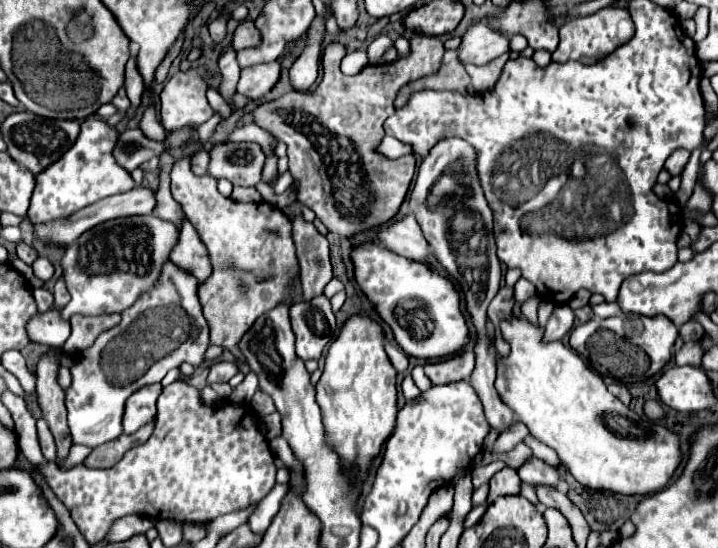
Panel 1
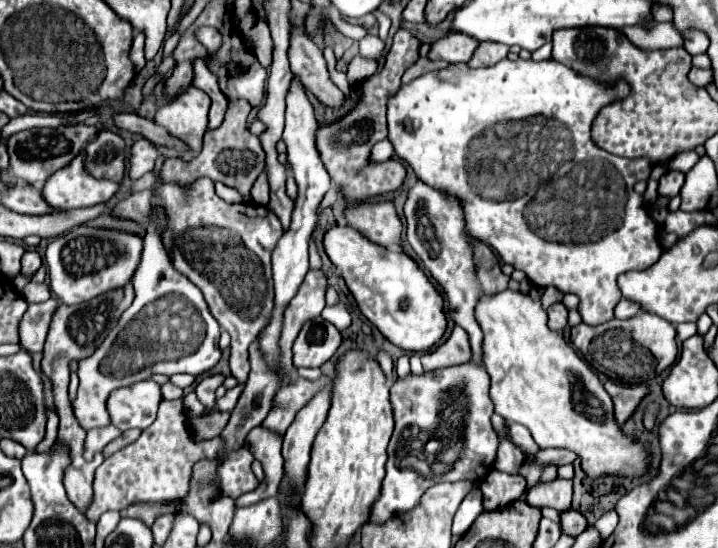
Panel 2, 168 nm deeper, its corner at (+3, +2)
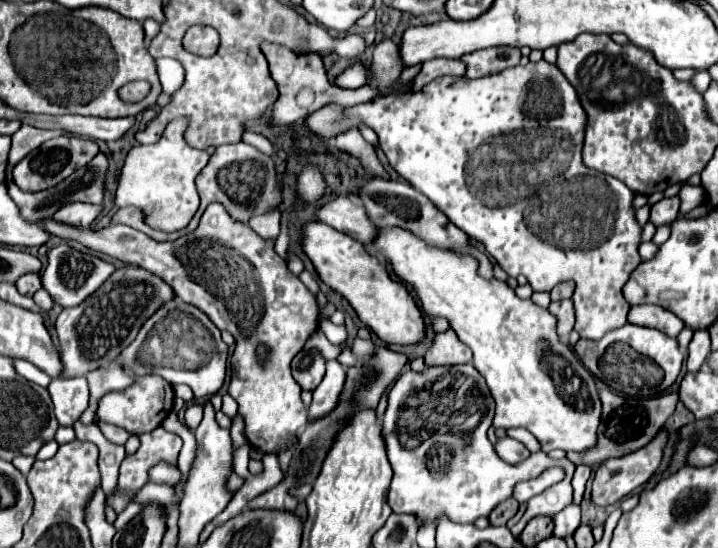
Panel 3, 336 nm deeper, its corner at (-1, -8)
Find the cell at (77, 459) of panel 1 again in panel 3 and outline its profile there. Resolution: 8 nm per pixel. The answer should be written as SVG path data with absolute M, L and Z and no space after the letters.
M100 422L98 426L100 426L102 434L104 434L110 442L114 442L114 444L126 444L126 440L132 436L132 434L128 434L124 428L116 428L116 426L110 426L110 424L104 424L104 422Z

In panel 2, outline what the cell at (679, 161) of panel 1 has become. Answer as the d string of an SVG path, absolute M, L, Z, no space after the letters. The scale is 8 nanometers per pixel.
M666 172L662 178L660 178L660 186L658 186L658 192L664 194L664 196L676 196L680 192L684 184L684 174L682 172Z

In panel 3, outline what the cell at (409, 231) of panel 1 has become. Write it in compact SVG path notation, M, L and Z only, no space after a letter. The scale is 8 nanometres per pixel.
M338 196L320 206L316 218L362 244L370 244L376 238L376 226L366 216L364 206L348 196Z

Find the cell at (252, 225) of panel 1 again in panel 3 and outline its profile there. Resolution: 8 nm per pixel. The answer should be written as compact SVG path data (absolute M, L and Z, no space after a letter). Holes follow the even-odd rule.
M218 202L206 208L194 232L174 242L156 242L144 232L138 232L124 224L110 224L102 230L80 230L74 226L64 226L52 218L44 220L42 224L54 236L78 240L92 250L154 272L174 288L180 300L200 308L220 330L232 332L236 340L236 350L230 360L232 380L228 386L228 394L238 402L238 414L244 420L244 434L252 448L262 454L276 454L280 446L288 446L288 442L292 442L292 438L296 438L296 434L308 424L308 408L300 400L302 390L290 374L290 362L304 348L306 340L318 330L320 310L316 306L316 296L298 280L298 276L288 274L286 262L274 252L274 242L262 240L250 226L232 220L224 206L220 206ZM258 346L266 346L264 362L258 358Z

